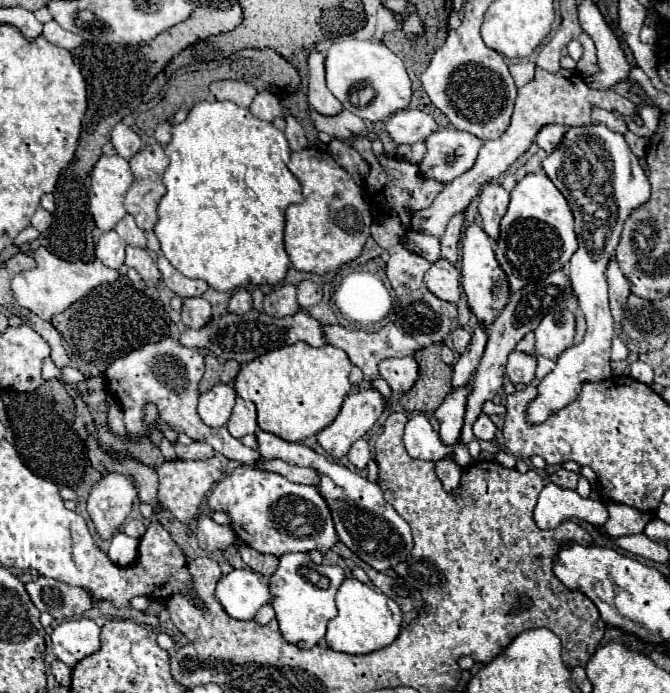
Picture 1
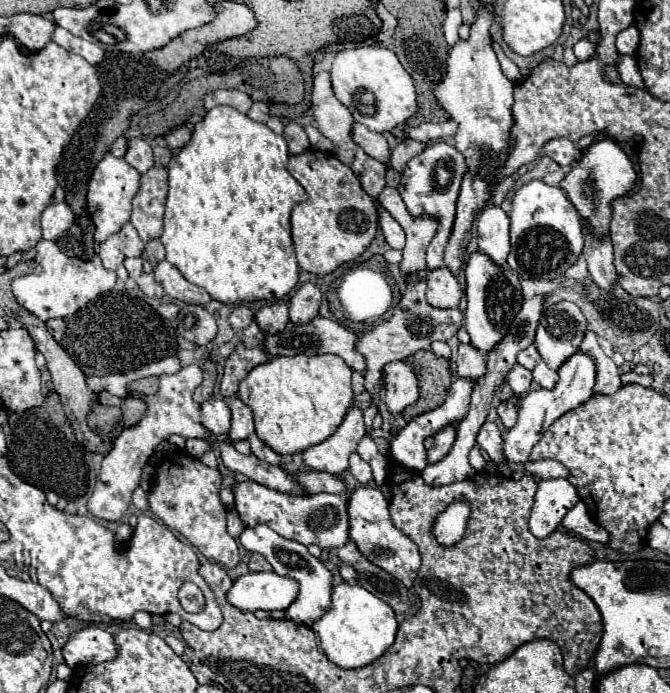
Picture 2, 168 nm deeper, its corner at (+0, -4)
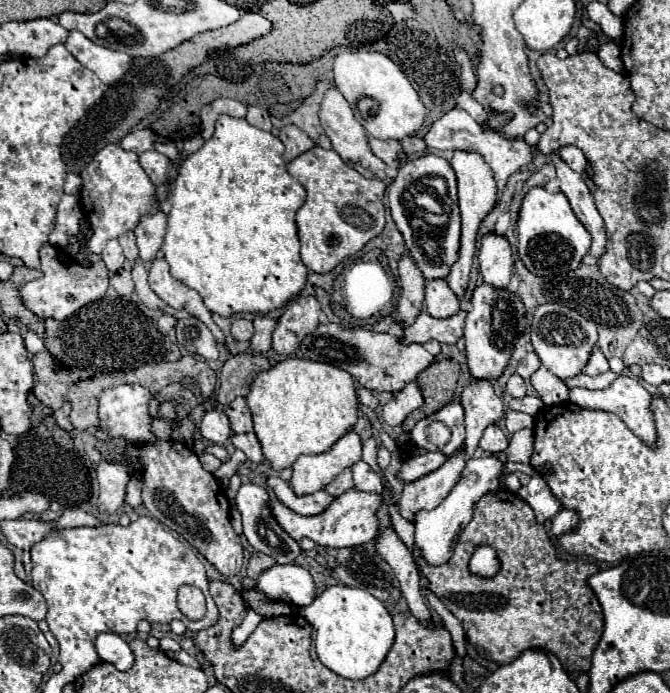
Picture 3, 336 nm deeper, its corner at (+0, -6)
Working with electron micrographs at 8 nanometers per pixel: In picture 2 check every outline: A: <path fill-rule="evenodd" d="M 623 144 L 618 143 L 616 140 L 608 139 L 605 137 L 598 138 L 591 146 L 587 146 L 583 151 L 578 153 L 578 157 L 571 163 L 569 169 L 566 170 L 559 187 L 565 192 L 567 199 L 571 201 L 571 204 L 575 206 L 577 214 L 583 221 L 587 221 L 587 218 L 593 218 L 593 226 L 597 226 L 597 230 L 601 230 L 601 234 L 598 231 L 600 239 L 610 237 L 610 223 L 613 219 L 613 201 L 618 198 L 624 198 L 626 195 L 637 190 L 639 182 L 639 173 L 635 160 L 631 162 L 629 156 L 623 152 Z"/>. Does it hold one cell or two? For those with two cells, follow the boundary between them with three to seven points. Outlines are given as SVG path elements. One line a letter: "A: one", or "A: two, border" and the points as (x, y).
A: one

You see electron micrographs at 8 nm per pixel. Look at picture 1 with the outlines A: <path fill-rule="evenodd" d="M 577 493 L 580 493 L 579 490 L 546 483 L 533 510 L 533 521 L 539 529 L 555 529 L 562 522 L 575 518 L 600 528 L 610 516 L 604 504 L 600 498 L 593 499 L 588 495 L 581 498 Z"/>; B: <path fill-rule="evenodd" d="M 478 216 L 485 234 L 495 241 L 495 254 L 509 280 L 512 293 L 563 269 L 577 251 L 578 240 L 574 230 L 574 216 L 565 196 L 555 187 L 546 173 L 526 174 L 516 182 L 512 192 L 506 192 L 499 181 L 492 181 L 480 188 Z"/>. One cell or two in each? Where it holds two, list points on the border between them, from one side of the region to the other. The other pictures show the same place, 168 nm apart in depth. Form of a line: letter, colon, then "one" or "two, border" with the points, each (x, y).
A: one
B: two, border (510, 193), (506, 212), (500, 219), (498, 237), (495, 241)

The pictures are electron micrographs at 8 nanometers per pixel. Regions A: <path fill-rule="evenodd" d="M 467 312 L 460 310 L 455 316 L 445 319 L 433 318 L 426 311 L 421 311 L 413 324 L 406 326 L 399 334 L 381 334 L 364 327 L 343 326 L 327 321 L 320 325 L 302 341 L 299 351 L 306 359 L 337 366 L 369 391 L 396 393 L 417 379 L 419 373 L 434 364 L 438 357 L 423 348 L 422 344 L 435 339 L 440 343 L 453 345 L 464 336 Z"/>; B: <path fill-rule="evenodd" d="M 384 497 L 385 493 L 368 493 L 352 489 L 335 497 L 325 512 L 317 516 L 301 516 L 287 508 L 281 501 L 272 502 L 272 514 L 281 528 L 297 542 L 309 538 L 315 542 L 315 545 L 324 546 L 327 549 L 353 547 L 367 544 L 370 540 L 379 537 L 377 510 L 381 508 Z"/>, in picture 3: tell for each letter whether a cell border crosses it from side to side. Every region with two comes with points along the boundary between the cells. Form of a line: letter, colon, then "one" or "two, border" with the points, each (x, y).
A: two, border (400, 333), (401, 339), (404, 342), (418, 342), (421, 344)
B: one

